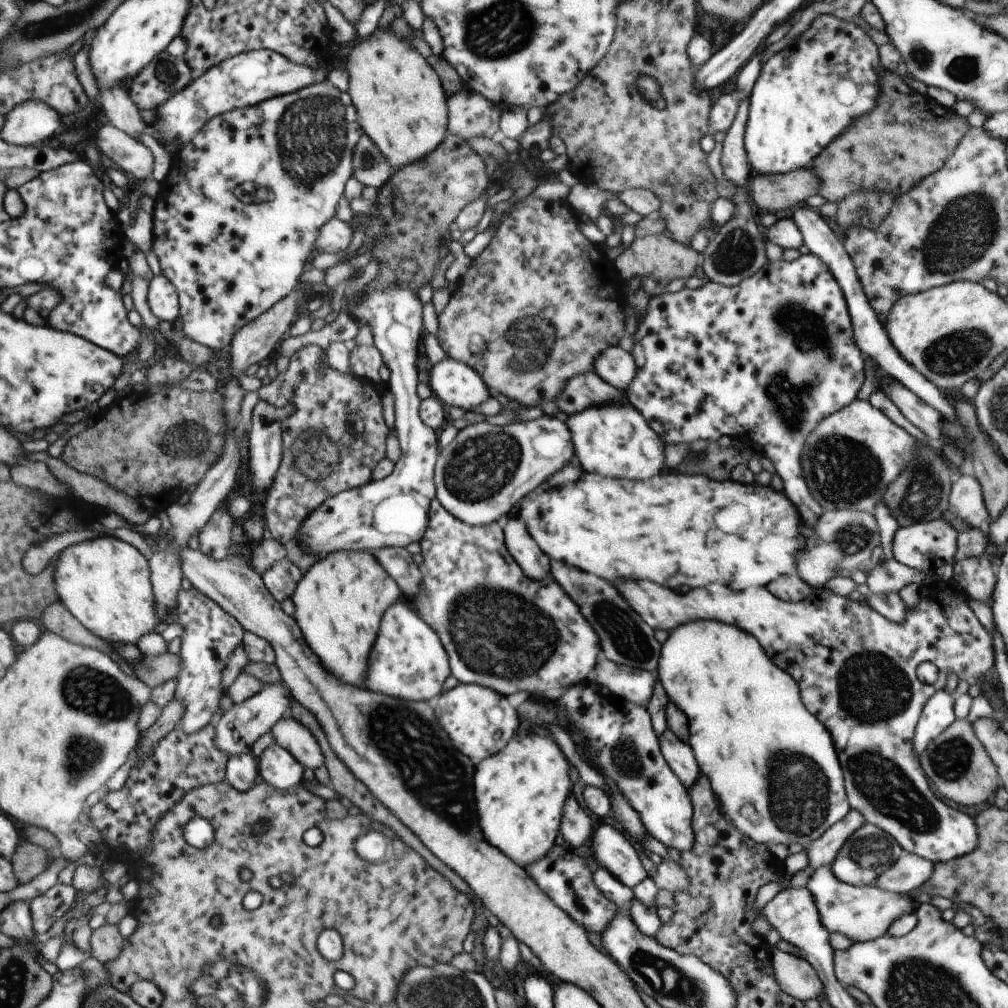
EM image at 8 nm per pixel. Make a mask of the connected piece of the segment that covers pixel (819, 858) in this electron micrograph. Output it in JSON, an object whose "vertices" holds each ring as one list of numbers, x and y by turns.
{"vertices":[[851,808,845,818,838,820,809,847,803,849,807,856,806,866,811,866,811,870,819,867,828,868,845,840,865,822,863,816]]}

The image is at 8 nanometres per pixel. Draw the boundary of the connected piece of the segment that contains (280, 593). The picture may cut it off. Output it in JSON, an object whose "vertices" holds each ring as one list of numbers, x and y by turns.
{"vertices":[[285,559,274,564,262,577,275,600,283,602,286,598,293,598,299,582,303,580,303,575,303,570,297,564]]}

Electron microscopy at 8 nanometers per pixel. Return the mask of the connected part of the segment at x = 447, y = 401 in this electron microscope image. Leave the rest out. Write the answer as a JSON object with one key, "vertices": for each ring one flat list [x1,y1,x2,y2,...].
{"vertices":[[451,357,432,364,428,385,443,406,455,406,465,412,491,396,487,384,475,370]]}

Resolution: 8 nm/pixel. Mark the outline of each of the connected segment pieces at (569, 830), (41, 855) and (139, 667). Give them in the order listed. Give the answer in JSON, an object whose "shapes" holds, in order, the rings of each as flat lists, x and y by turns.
{"shapes":[[[572,793,571,796,566,798,562,826,559,827,559,832,562,833,564,842,573,849,575,846,581,846,585,840,589,840,591,830,593,830,589,814,585,814,585,810,579,808,579,804,573,798,574,794]],[[27,840,21,841,11,861,16,871,17,882,22,886,46,871,47,849]],[[161,654,161,656,143,656,137,664,131,665,139,680,146,681,151,688,167,682,181,672,181,654]]]}

